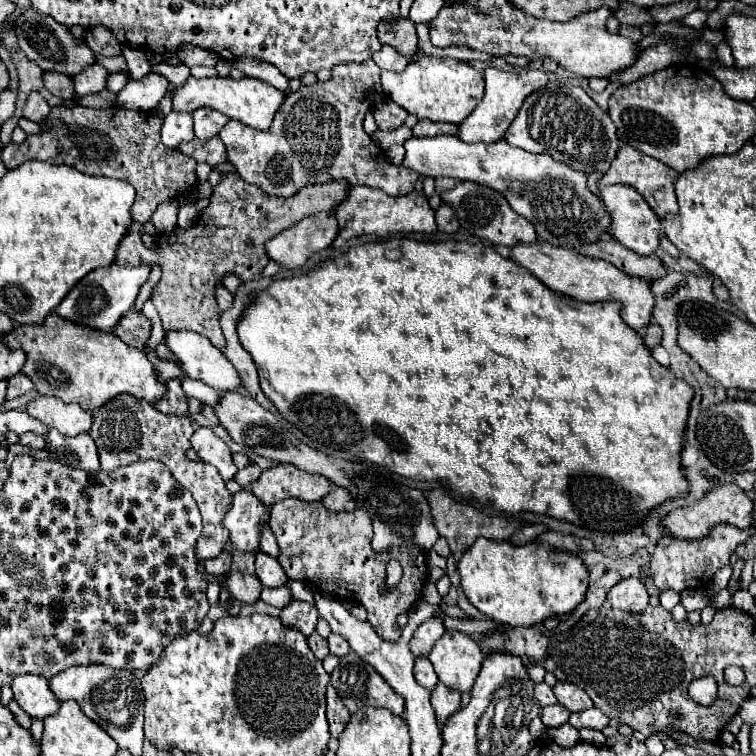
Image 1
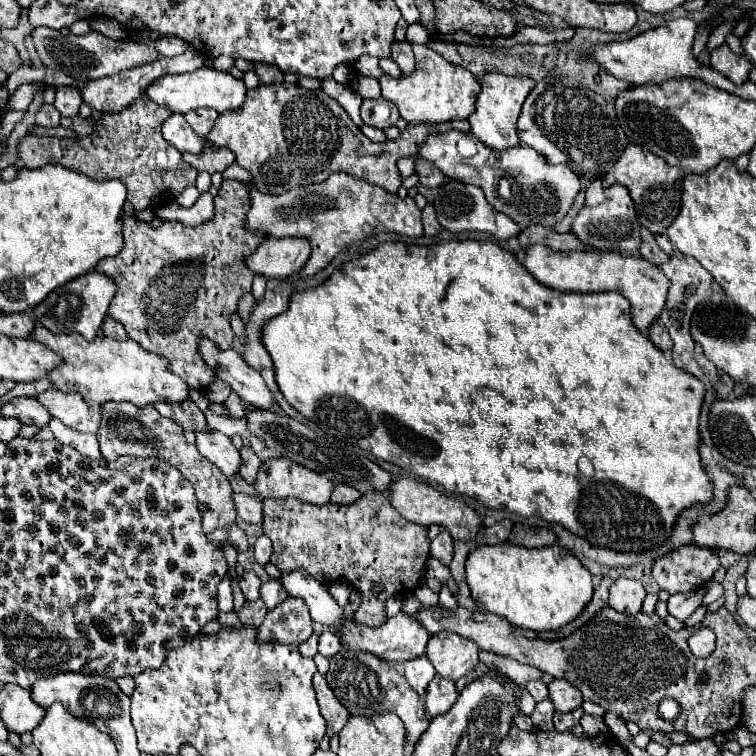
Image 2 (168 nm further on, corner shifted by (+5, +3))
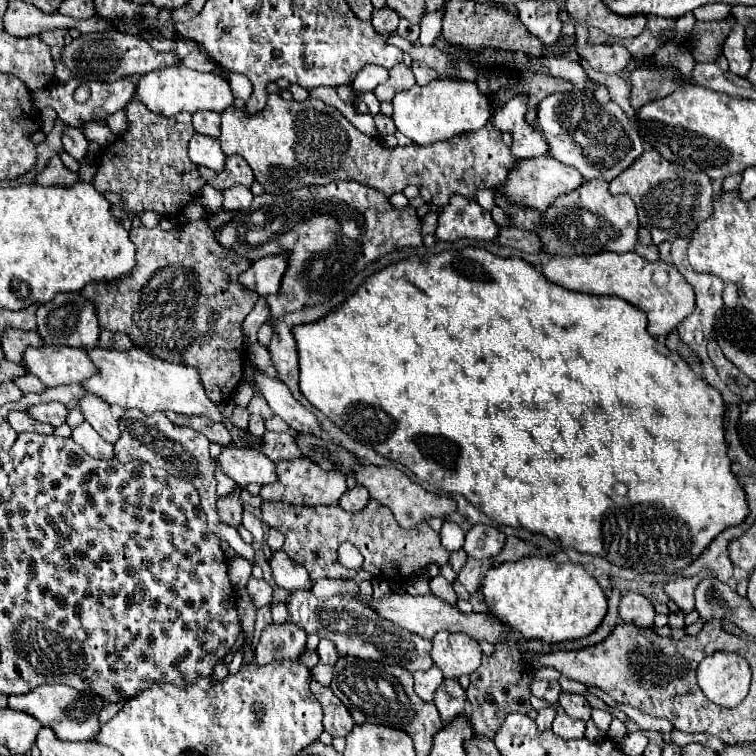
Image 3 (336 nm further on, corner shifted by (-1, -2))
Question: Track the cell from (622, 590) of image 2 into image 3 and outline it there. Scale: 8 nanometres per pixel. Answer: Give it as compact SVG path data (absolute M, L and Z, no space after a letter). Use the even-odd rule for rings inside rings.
M627 592L621 598L621 604L619 604L619 616L627 624L635 624L639 628L647 628L647 626L653 626L655 608L653 608L651 600L645 598L643 594Z

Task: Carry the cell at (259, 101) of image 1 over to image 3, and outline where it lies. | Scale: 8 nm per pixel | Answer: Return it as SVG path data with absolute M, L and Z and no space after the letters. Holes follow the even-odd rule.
M169 66L163 70L147 72L137 82L135 98L141 100L151 112L163 114L163 116L173 116L183 110L189 114L199 112L199 110L223 112L235 104L235 96L233 96L231 86L225 78L221 78L217 74L199 74L199 72L183 68L183 66Z

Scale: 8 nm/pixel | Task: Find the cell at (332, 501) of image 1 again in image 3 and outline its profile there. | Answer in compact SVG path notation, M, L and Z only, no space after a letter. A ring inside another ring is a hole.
M355 486L355 488L349 488L349 490L341 496L339 506L341 506L343 510L347 510L347 512L359 512L359 510L363 510L363 508L367 506L369 498L371 498L371 496L369 496L367 488Z

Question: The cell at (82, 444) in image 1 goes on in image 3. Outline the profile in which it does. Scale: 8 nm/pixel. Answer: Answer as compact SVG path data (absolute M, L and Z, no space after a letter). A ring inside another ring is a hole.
M87 422L77 426L71 434L71 438L91 456L97 460L111 460L113 458L113 444L105 442Z

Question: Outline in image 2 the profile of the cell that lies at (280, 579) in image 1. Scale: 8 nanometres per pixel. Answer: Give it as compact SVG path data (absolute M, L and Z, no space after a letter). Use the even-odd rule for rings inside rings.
M261 535L257 541L255 541L255 559L259 565L265 565L271 557L271 541L267 535Z

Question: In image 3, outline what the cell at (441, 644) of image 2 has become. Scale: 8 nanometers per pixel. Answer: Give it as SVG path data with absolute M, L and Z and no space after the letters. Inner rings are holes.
M439 632L433 638L431 658L445 678L459 678L481 666L481 646L467 634Z

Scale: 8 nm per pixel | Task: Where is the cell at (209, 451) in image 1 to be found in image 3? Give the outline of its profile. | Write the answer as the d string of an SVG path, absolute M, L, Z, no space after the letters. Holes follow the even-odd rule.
M225 446L217 458L219 468L233 478L241 488L245 488L251 482L257 484L271 484L277 480L275 476L275 464L263 456L257 448L237 448L237 446Z

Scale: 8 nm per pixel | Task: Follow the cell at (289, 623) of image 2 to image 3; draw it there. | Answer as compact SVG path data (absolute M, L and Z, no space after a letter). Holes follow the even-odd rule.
M293 622L269 624L259 638L255 648L255 660L259 666L265 666L273 660L291 660L301 656L307 644L307 634L301 626Z

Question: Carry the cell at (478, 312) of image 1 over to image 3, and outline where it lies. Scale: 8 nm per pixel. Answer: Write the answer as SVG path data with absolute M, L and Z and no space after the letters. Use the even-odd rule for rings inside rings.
M471 246L427 256L409 256L373 272L333 312L321 320L295 326L293 336L299 356L299 390L317 410L353 440L389 460L401 462L419 480L465 496L477 510L499 524L541 532L561 548L601 556L637 572L675 574L689 566L723 528L741 524L749 514L745 494L727 458L727 442L723 436L725 406L721 394L701 380L679 354L651 338L643 310L617 296L591 296L555 286L521 258L499 258L483 248ZM615 482L627 486L625 496L613 492Z

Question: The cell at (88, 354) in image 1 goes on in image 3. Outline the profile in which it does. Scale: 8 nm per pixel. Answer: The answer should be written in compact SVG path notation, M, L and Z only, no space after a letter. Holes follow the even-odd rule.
M87 348L85 350L91 362L97 366L97 374L83 380L81 386L95 396L101 396L107 404L119 404L123 408L137 408L143 414L167 412L173 410L185 416L207 416L215 422L221 422L221 414L217 404L213 404L203 390L199 374L195 368L183 364L169 364L155 356L149 356L143 348L129 350L103 350L103 348Z

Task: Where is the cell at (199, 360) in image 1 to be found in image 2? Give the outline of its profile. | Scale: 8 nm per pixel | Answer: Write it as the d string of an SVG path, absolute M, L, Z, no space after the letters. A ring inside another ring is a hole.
M199 339L199 351L207 365L217 373L217 377L227 377L227 383L241 395L243 401L257 409L275 407L273 393L261 379L261 373L253 371L253 367L249 367L245 359L241 359L241 353L237 349L221 351L209 339Z

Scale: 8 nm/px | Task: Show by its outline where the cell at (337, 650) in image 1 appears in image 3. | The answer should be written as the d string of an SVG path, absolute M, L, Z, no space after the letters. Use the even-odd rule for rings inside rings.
M321 640L319 646L317 646L317 652L319 652L319 658L321 658L323 664L331 664L333 666L337 662L337 658L339 658L337 648L335 648L335 644L331 640Z

